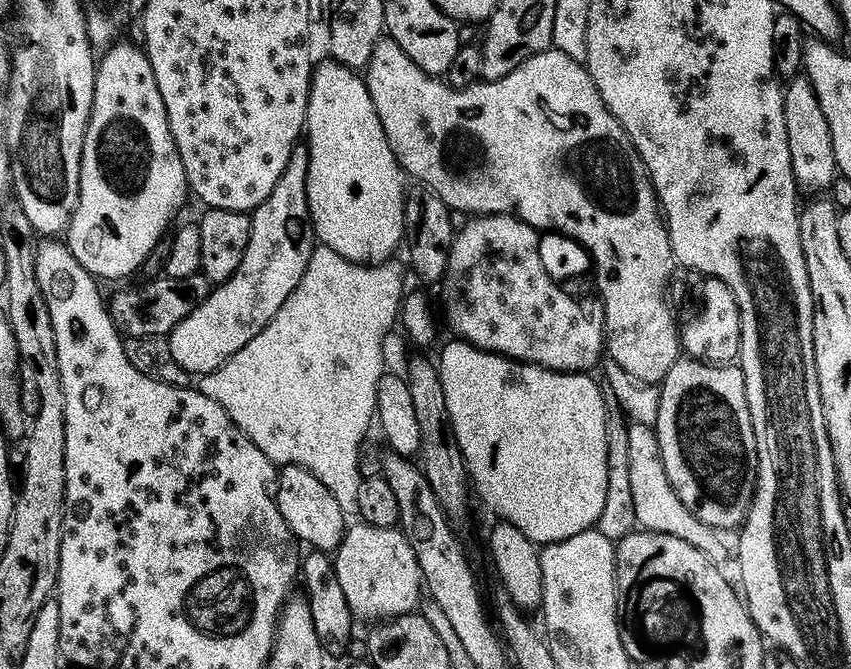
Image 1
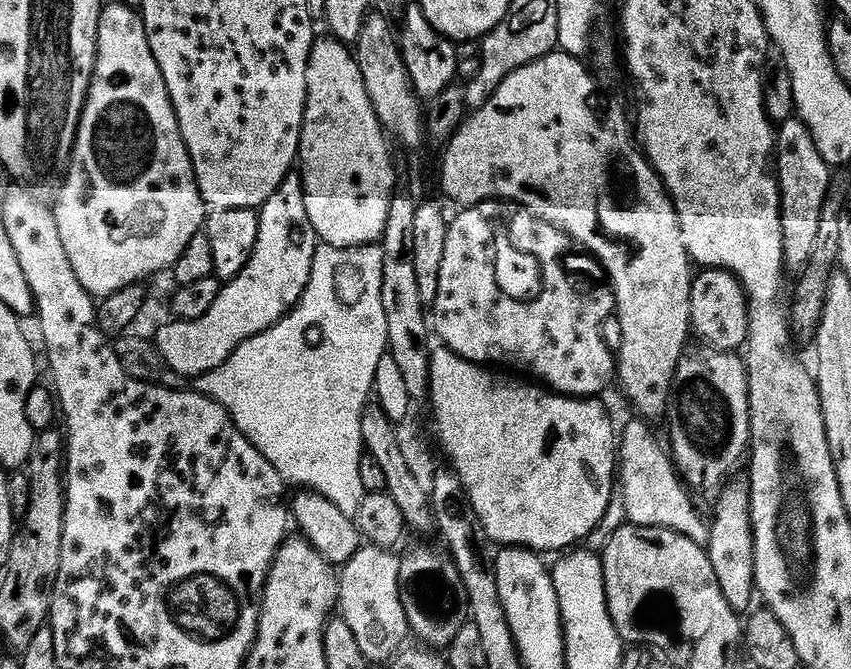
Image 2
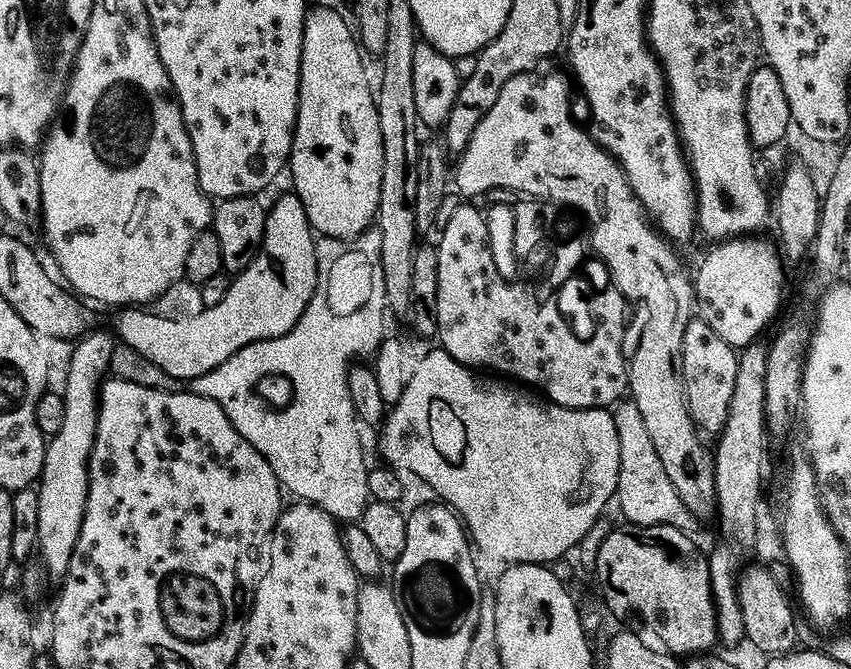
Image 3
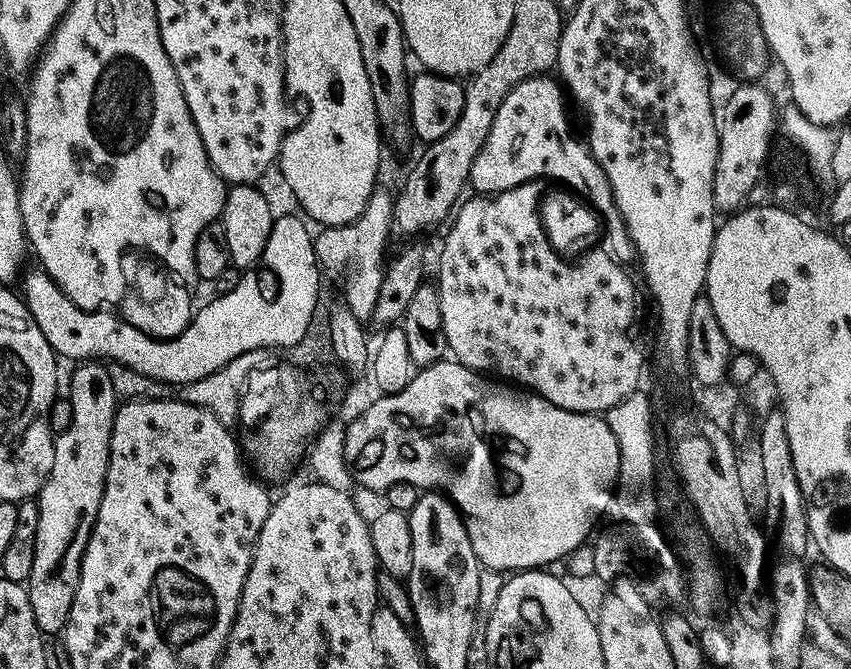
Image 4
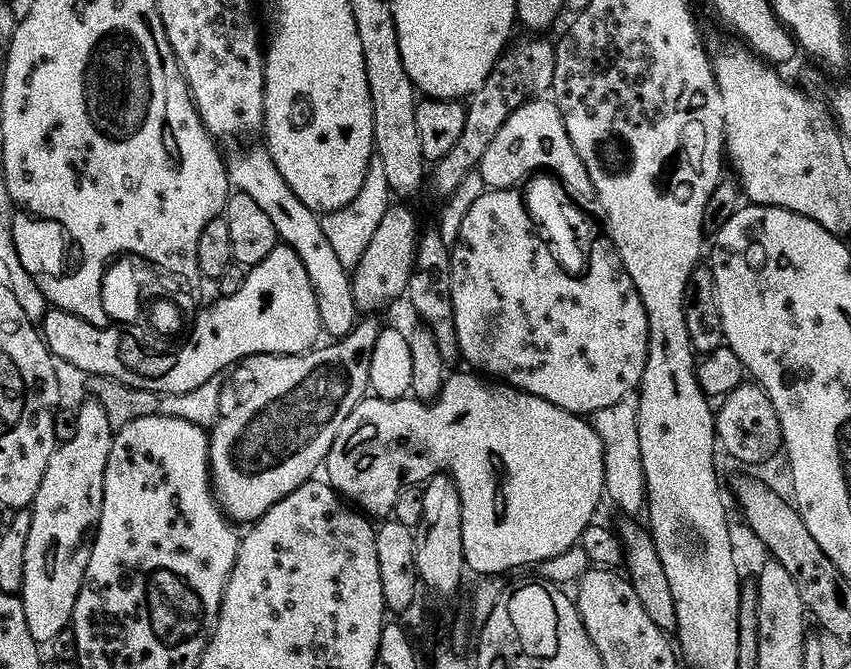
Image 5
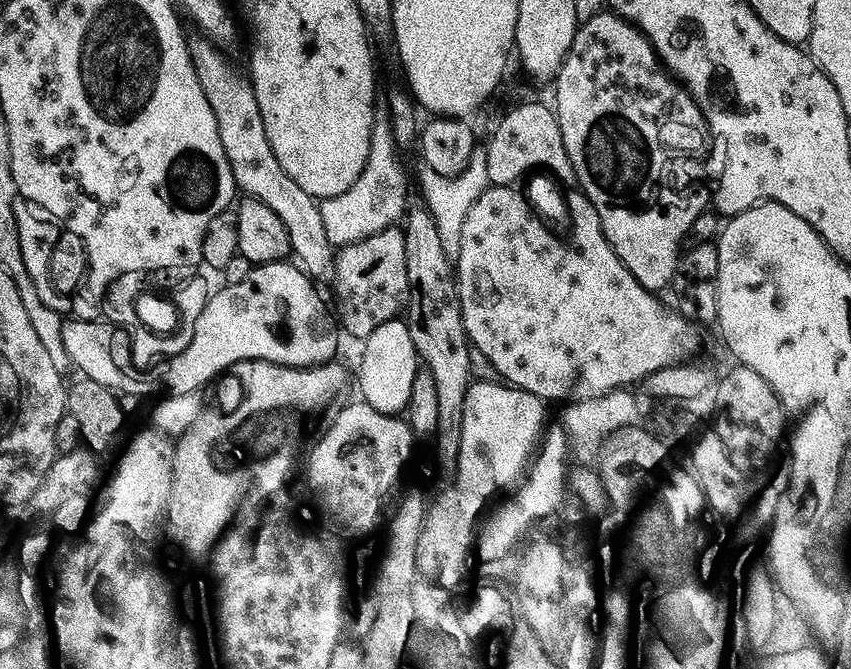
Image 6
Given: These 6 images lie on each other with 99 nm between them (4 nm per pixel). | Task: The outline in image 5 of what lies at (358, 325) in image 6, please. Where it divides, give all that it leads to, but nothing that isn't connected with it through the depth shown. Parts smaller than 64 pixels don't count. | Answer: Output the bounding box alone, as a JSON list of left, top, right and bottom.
[351,203,422,314]

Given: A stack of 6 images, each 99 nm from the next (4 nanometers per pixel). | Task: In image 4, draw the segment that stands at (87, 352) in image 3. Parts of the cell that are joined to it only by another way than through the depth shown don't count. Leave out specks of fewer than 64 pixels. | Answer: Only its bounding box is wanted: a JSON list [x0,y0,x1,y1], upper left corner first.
[26,362,118,633]

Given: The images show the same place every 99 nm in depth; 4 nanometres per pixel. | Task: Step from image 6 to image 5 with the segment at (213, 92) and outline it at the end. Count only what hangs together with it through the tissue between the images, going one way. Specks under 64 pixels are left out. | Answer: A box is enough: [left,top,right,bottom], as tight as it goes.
[227,147,358,338]

